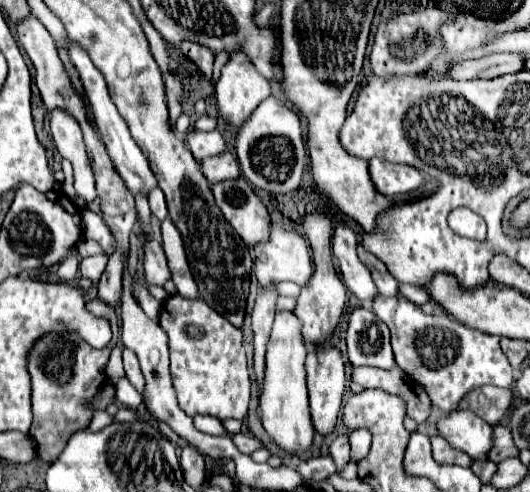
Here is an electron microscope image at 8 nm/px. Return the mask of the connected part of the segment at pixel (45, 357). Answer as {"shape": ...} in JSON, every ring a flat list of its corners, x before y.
{"shape":[[91,298,85,306,95,316,107,318,111,322,112,338,105,348,101,350,91,348,77,332,67,334,49,332,33,344,27,356,27,370,31,376,31,410,33,410,33,424,29,434,35,438,37,454,45,462,55,460,65,448,69,436,91,422,93,410,89,410,85,402,91,400,95,392,107,382,103,370,120,336,115,308,107,308,107,304,101,304,99,298]]}

